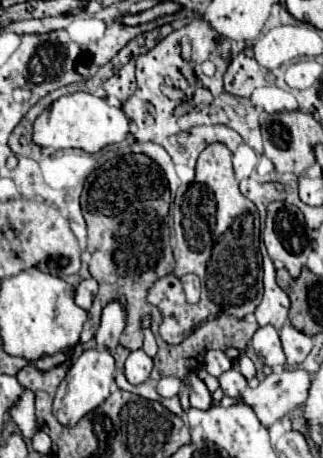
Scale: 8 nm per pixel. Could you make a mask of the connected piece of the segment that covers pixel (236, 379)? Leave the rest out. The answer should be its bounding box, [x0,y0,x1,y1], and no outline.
[219,368,247,398]

